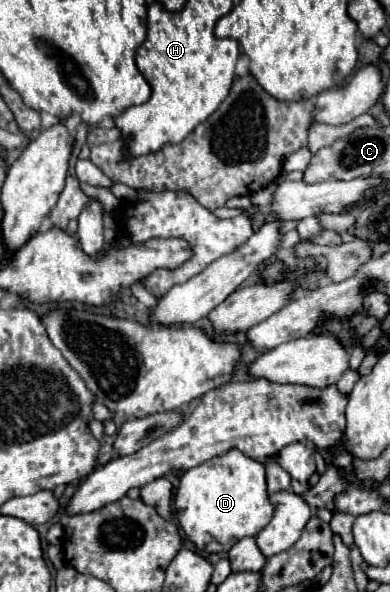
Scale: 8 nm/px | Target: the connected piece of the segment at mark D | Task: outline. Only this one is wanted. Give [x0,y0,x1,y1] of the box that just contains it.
[174,449,274,553]

